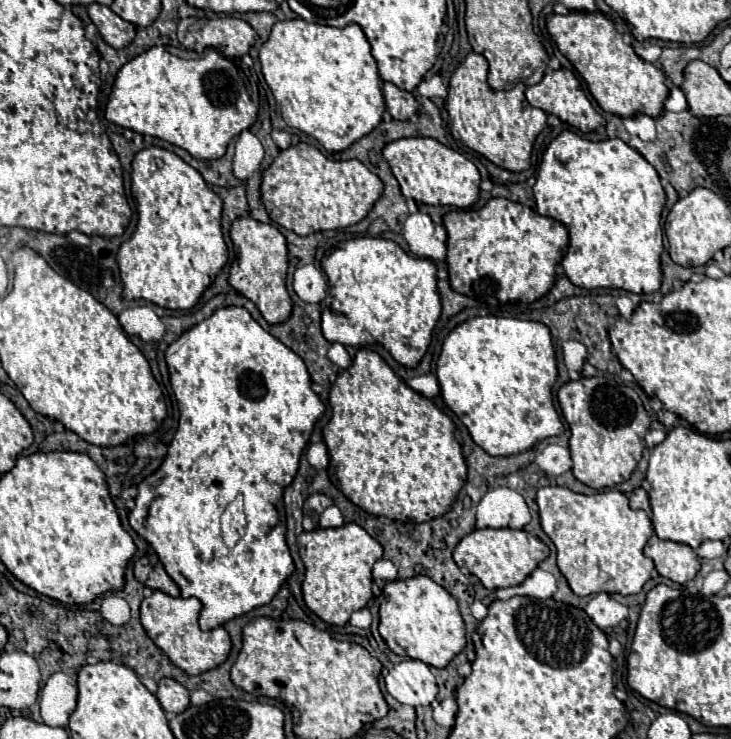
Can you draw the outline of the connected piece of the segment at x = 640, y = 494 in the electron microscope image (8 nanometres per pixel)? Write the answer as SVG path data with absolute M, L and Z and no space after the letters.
M636 488L636 490L632 490L630 494L628 494L628 500L630 500L630 508L634 508L634 510L646 510L646 512L650 512L650 502L648 502L648 494L646 494L646 490L644 488Z

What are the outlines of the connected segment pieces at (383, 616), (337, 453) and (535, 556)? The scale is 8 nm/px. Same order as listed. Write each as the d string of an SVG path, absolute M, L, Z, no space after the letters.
M426 576L396 580L384 586L378 630L394 654L422 660L434 668L446 668L466 646L466 628L456 600Z
M360 348L356 352L356 358L354 358L352 366L342 370L338 380L334 382L334 386L330 390L330 408L332 408L332 418L324 428L324 442L326 442L328 452L330 452L328 472L330 472L330 478L332 478L334 486L340 488L350 502L354 502L356 506L360 506L368 514L386 516L386 518L398 520L398 522L428 522L428 520L444 516L448 512L452 500L458 496L460 488L466 482L466 460L464 460L464 454L462 454L462 446L456 442L456 438L452 440L452 428L454 428L452 418L448 418L432 400L428 400L422 394L418 394L416 390L412 390L402 378L398 378L394 374L394 370L376 352L372 352L368 348Z
M482 528L482 530L472 530L458 542L454 550L454 562L458 564L458 568L478 576L488 590L498 590L522 584L522 580L526 580L526 576L530 576L530 572L542 560L546 560L548 554L550 554L548 546L536 536L528 534L526 530Z

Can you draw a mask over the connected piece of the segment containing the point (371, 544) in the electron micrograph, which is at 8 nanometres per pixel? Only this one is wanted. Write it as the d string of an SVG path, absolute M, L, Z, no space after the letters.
M354 522L344 524L340 528L314 528L310 532L302 532L298 536L298 546L300 546L302 562L306 566L306 578L302 582L302 592L304 592L306 606L316 616L320 616L324 622L344 626L348 622L350 614L364 608L368 604L368 600L372 598L372 590L370 590L370 586L372 586L372 566L374 566L374 562L378 562L382 558L384 548L380 546L378 540L374 540L364 528L360 528Z

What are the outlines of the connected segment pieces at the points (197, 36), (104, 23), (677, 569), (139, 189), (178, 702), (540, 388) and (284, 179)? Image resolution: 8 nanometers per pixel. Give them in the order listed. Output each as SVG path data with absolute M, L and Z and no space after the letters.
M224 16L224 18L184 18L178 22L178 40L186 50L194 50L194 52L202 52L204 48L216 48L218 52L222 52L226 58L242 58L244 54L248 54L248 50L252 48L252 44L256 42L256 32L254 28L234 16Z
M90 4L88 16L96 24L100 36L112 46L112 48L124 48L128 46L136 36L136 26L122 20L118 14L114 14L108 6L102 4Z
M656 534L648 540L644 554L654 562L660 576L678 584L692 580L700 570L700 558L690 546L660 540Z
M144 148L132 160L132 196L138 208L138 226L134 236L118 250L118 266L126 300L148 300L170 310L192 308L202 292L214 282L228 260L228 248L222 236L222 200L204 182L202 174L186 164L174 152L164 148Z
M162 678L158 682L156 698L168 714L180 714L190 706L190 692L172 678Z
M504 316L462 322L442 344L436 376L446 406L462 420L472 440L492 456L520 454L534 442L564 432L552 400L552 384L558 378L556 350L550 328L542 322Z
M310 144L282 150L262 176L262 202L270 218L298 236L358 224L382 194L382 180L358 160L330 160Z

